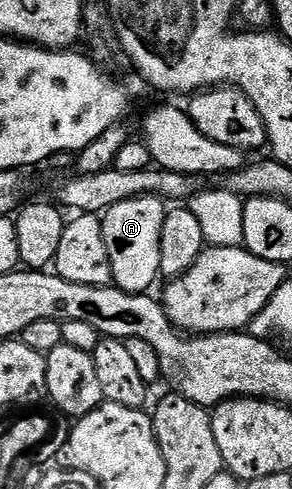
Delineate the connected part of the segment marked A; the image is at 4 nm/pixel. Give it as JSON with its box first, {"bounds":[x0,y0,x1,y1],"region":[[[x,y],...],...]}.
{"bounds":[103,195,166,295],"region":[[[154,195],[127,199],[103,212],[106,250],[110,253],[112,283],[131,295],[151,292],[152,282],[160,275],[160,238],[166,210],[165,200]]]}

